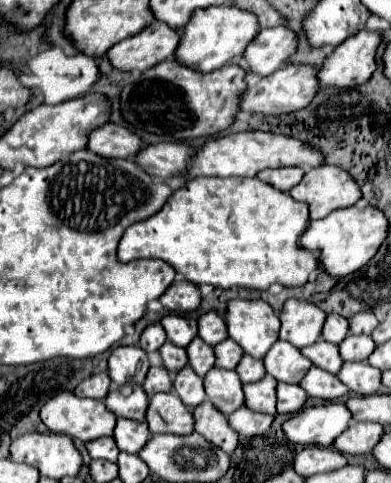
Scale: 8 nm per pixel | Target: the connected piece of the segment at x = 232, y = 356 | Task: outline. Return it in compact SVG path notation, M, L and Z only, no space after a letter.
M225 339L219 345L215 345L213 349L215 349L215 357L217 357L215 365L221 369L235 369L243 355L243 349L233 339Z

